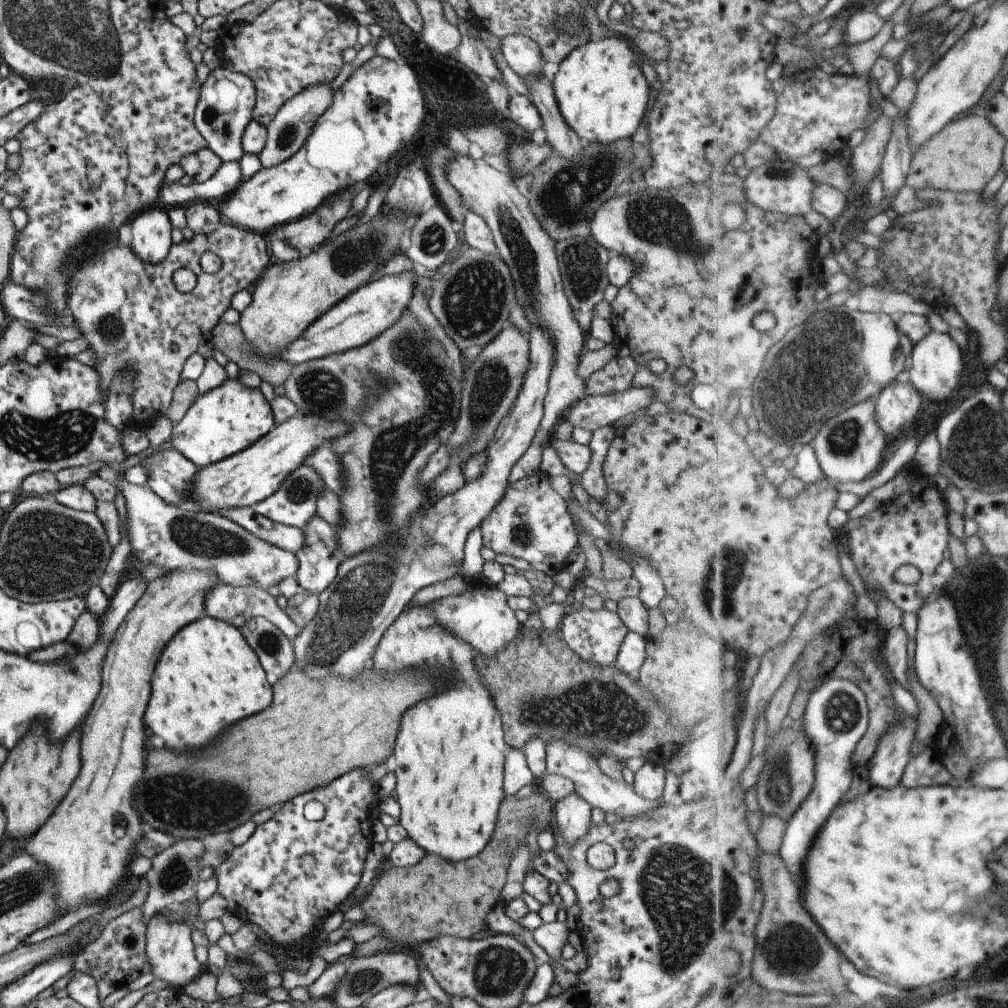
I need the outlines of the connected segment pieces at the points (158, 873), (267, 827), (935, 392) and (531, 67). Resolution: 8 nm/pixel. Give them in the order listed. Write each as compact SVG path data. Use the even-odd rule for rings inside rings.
M197 838L174 839L173 844L150 858L151 868L144 875L148 883L148 892L141 905L143 922L158 912L176 908L178 904L195 899L196 884L200 880L197 871L204 862L205 848Z
M355 768L325 786L294 796L284 802L279 810L275 810L269 820L256 825L253 834L241 846L233 847L225 860L214 866L216 891L225 900L226 910L261 928L271 940L283 948L292 948L303 938L318 932L322 921L331 916L337 907L355 892L361 880L365 854L374 843L371 834L371 823L374 819L368 812L379 798L377 783L370 781L369 772L367 768ZM309 800L317 800L323 806L325 814L321 820L305 820L303 806Z
M931 331L914 345L906 376L923 398L928 398L931 402L945 402L959 390L961 378L965 378L965 370L965 353L959 348L959 344L949 334Z
M509 34L499 39L499 50L505 64L520 78L544 76L537 44L521 34Z

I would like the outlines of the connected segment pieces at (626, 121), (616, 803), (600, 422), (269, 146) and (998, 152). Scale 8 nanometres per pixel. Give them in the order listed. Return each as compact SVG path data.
M618 34L598 40L587 40L577 48L573 48L558 64L557 72L551 82L553 96L555 96L563 122L575 132L580 143L611 144L611 142L629 138L637 130L649 93L645 76L639 69L641 62L635 60L635 58L639 58L637 53L639 54L633 46L633 42L629 38L625 38L625 34Z
M551 740L545 747L545 770L547 774L557 774L571 780L573 791L581 798L586 800L591 807L603 810L603 813L611 812L616 820L621 818L633 818L633 816L643 816L655 810L661 803L659 800L645 800L633 792L632 785L624 780L612 779L605 776L599 766L598 757L589 754L587 750L577 748L577 744L567 744L565 740Z
M631 386L617 394L582 397L567 410L567 420L572 428L593 431L601 426L609 426L623 416L635 414L651 402L655 402L655 390Z
M315 84L315 86L307 86L305 90L301 90L299 94L293 96L293 98L281 105L273 120L265 126L266 139L263 150L257 155L261 163L261 168L275 167L280 162L293 156L305 144L305 138L313 130L315 120L331 104L333 94L335 94L335 90L331 88L331 84Z
M983 110L967 114L959 120L951 120L939 134L931 136L923 146L916 149L911 162L911 170L907 176L907 186L915 191L921 188L935 188L953 192L973 192L973 190L981 192L1001 170L1006 142L1007 138L997 130L997 126L989 120Z

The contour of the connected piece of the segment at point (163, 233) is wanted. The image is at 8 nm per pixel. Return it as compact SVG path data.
M160 205L140 210L130 219L131 241L129 250L145 264L159 264L171 246L172 226L166 214L167 209Z

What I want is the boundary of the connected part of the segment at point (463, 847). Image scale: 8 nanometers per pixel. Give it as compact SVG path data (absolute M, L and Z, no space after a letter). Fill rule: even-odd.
M409 608L387 626L368 664L373 664L373 668L381 672L397 672L407 666L443 666L447 670L451 668L451 674L455 676L455 686L427 698L425 702L411 706L401 718L393 748L395 788L392 796L399 804L399 816L396 819L407 832L406 838L413 840L423 852L435 854L445 862L459 862L471 858L487 844L497 822L497 810L504 797L502 778L506 744L499 726L499 714L489 702L489 694L485 692L485 688L479 686L481 680L473 670L469 646L445 634L441 626L433 622L433 616L425 608Z

